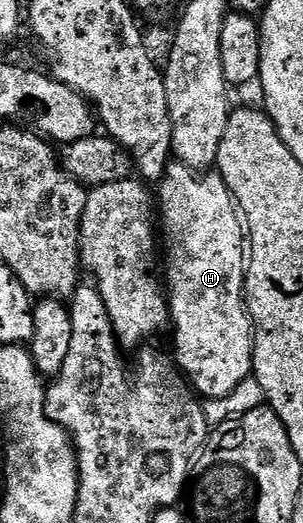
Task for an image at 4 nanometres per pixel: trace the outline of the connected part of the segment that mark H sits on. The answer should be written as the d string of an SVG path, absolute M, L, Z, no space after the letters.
M170 163L157 189L156 201L162 204L160 229L166 232L164 289L168 294L170 325L174 329L173 356L177 368L203 398L223 397L244 383L252 373L254 328L244 298L248 264L248 253L244 248L244 225L235 206L234 196L217 172L199 175L186 165Z

